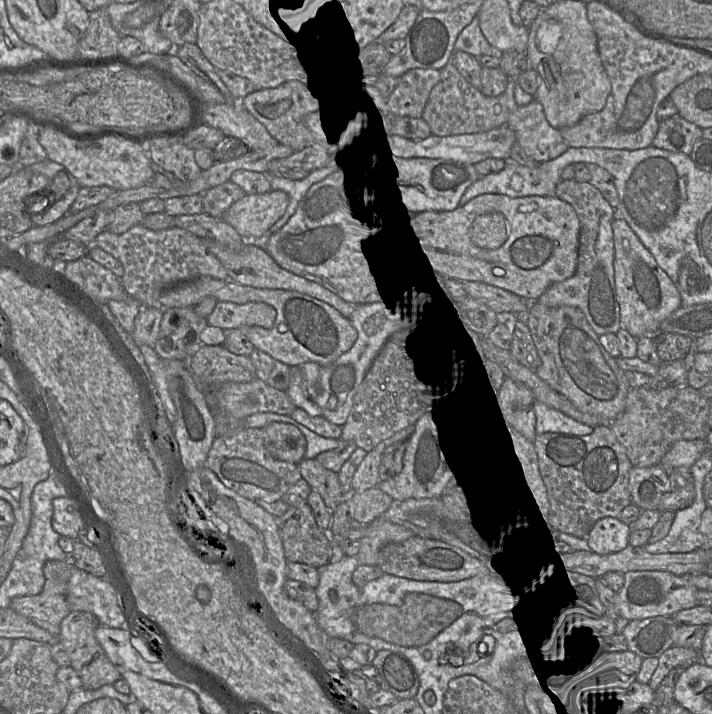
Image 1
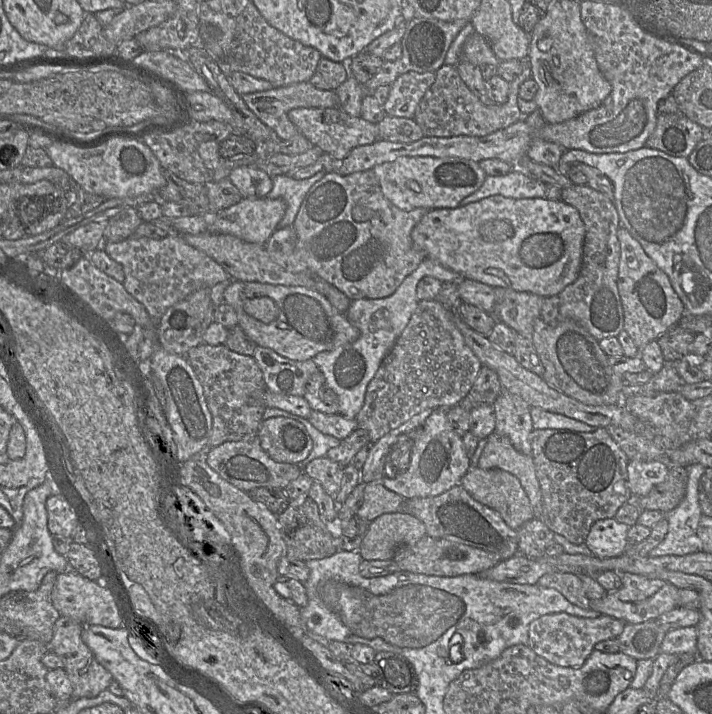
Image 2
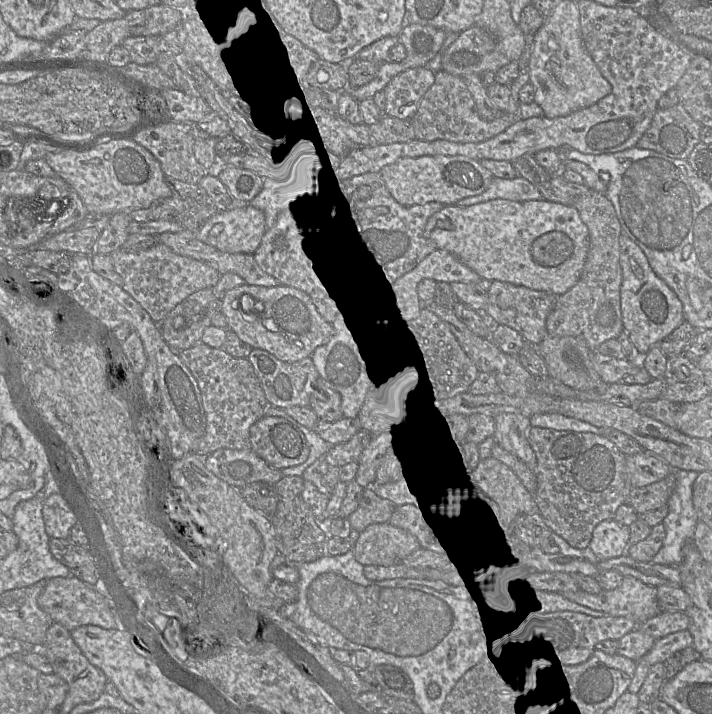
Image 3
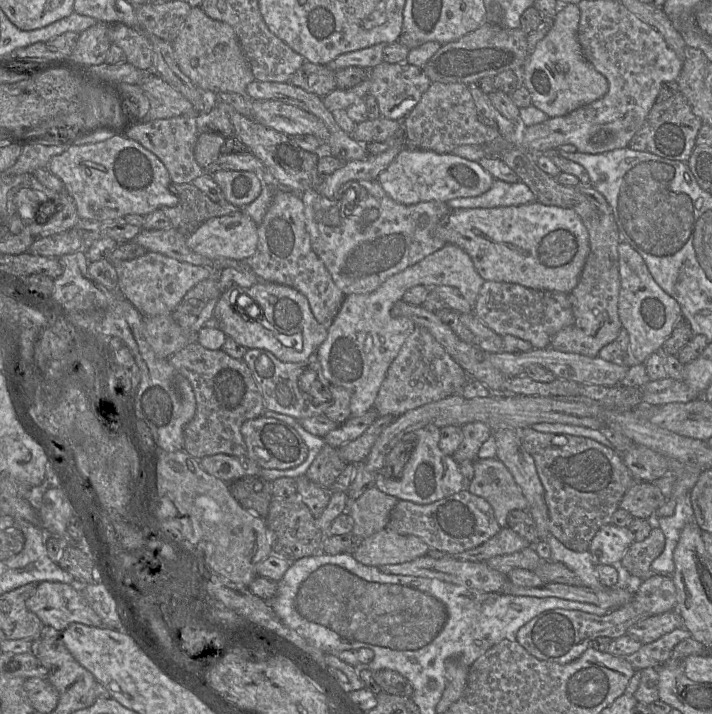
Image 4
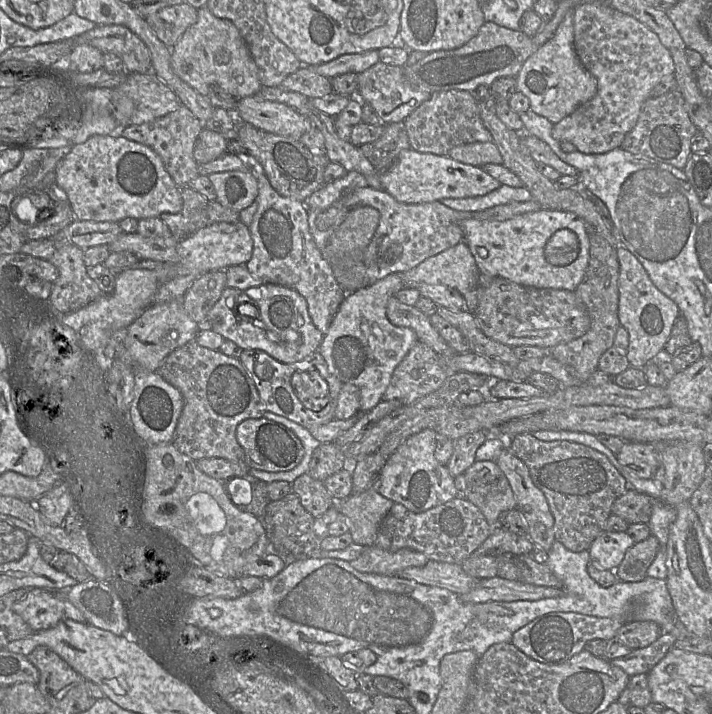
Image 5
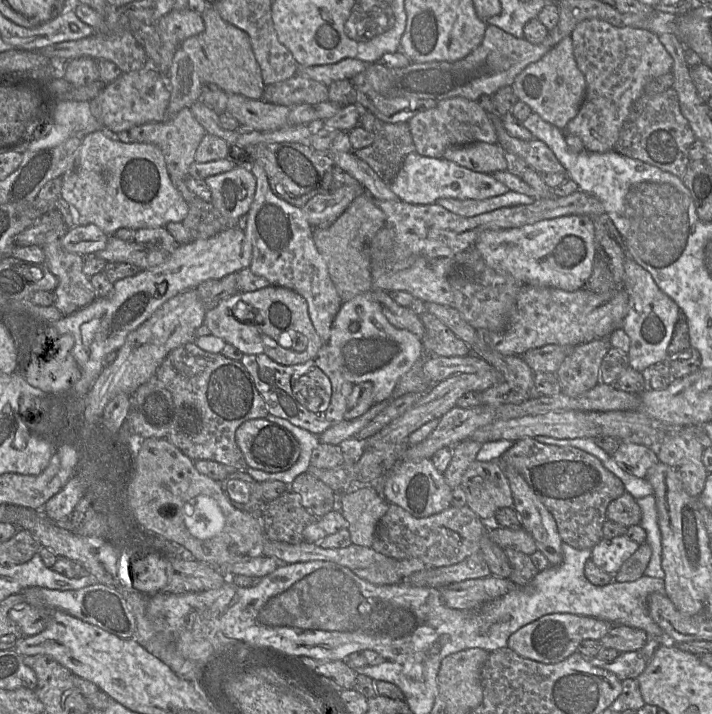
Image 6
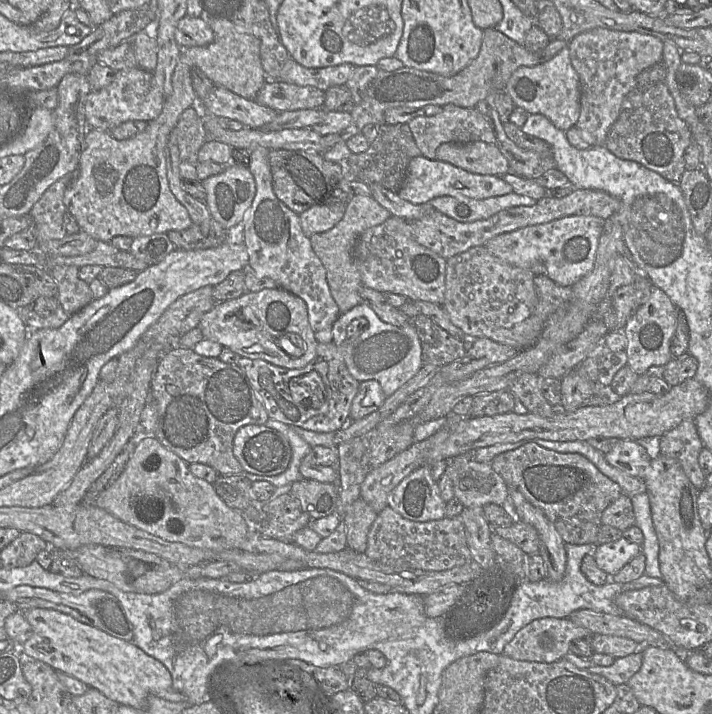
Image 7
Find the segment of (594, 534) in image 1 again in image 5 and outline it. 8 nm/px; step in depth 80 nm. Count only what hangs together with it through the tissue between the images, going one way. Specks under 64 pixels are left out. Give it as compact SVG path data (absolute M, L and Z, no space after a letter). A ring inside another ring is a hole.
M603 531L591 544L591 563L603 570L615 571L635 542L626 532Z

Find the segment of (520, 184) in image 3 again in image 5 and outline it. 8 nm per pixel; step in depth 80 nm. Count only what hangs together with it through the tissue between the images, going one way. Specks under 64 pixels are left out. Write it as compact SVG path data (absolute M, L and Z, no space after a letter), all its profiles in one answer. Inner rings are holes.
M501 184L496 190L477 197L467 198L445 198L440 202L457 211L476 212L483 211L498 205L504 205L511 202L526 202L532 200L533 197L526 187L519 188Z

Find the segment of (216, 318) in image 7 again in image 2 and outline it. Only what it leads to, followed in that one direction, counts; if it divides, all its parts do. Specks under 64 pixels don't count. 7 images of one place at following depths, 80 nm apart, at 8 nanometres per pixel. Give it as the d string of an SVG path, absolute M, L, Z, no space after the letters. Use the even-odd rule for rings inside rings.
M231 281L224 291L224 302L233 307L237 314L238 326L251 341L290 360L313 359L321 352L350 344L360 336L359 329L348 321L344 313L338 312L323 294L307 287ZM255 297L268 297L276 303L279 309L276 320L264 324L244 311L244 301Z

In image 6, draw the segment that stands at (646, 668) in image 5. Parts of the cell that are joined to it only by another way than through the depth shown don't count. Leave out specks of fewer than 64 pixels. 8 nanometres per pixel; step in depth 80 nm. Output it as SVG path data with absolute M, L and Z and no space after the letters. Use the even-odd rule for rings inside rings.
M649 639L639 650L620 653L613 661L603 661L598 658L586 658L588 662L596 667L612 672L620 681L636 679L646 669L656 649L663 640Z

